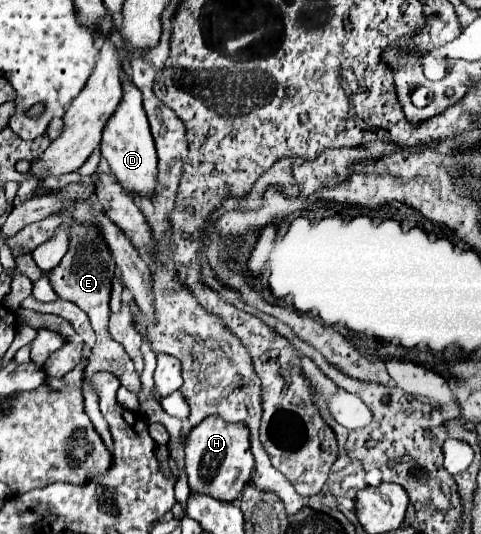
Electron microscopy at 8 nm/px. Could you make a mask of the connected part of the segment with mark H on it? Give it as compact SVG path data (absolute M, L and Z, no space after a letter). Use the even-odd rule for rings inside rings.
M206 416L186 436L186 474L190 488L218 496L218 500L236 500L250 480L254 456L250 452L250 430L240 422L226 422L220 416Z

